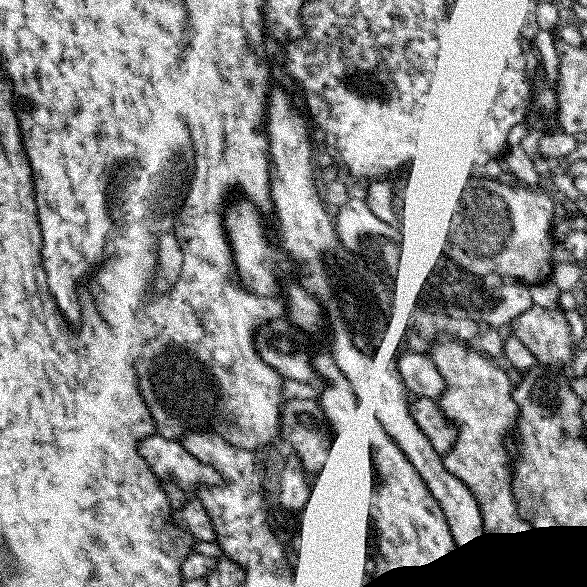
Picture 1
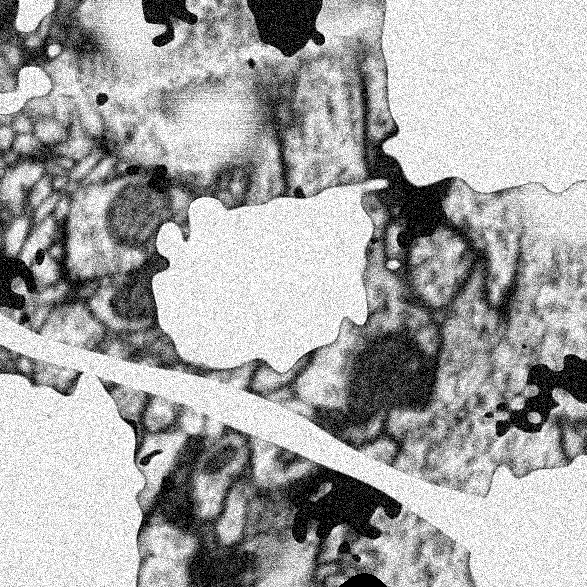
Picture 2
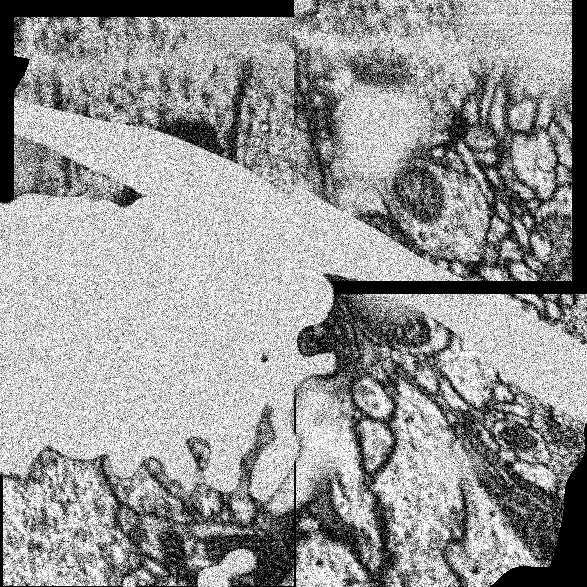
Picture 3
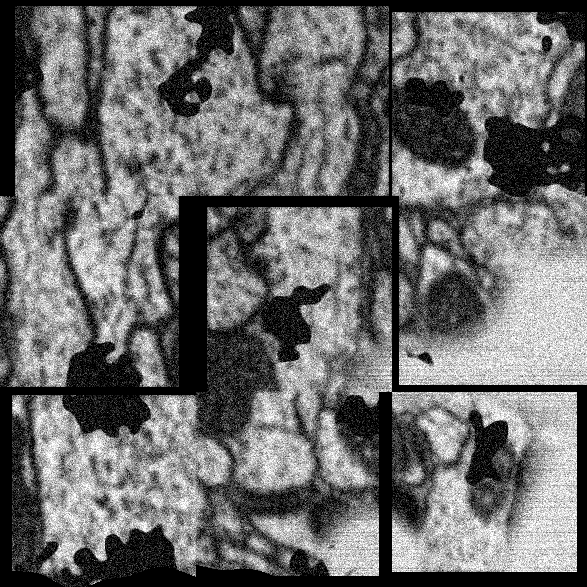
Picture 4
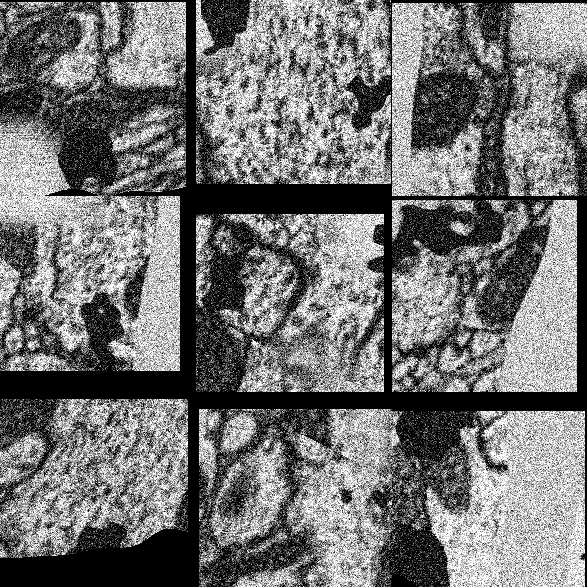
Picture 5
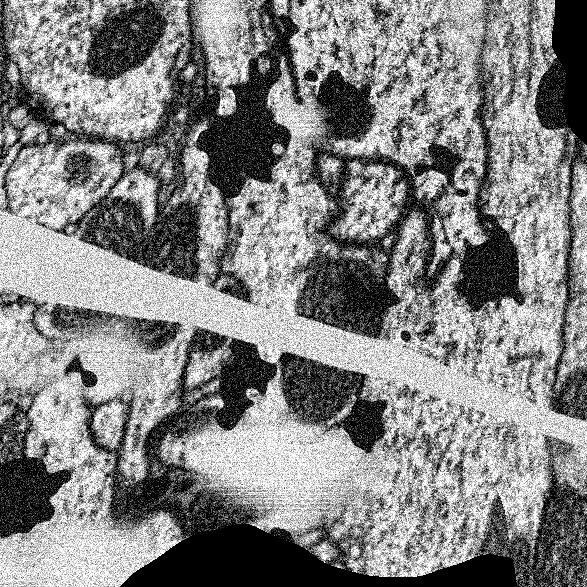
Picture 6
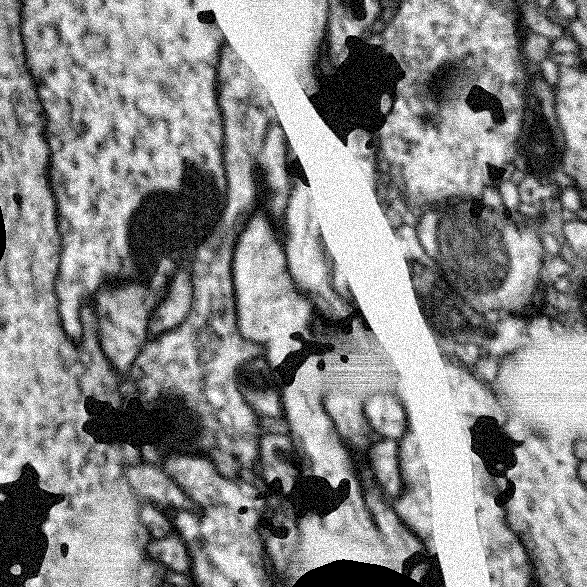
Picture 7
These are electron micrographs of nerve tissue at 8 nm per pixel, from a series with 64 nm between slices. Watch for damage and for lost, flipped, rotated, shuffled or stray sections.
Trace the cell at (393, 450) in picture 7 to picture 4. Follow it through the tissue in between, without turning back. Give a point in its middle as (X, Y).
(446, 434)

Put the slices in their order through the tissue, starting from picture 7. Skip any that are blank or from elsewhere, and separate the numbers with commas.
7, 1, 2, 3, 6, 5, 4

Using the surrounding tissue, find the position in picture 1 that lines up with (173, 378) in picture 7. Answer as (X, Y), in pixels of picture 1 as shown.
(178, 342)

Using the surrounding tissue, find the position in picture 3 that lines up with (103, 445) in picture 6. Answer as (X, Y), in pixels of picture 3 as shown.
(383, 468)

